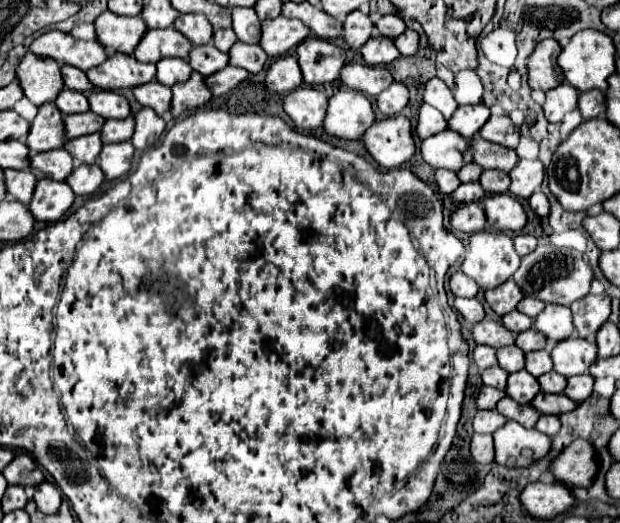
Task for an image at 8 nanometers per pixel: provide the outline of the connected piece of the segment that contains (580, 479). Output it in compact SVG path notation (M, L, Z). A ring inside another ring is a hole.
M577 439L573 441L553 463L551 473L555 481L567 487L591 487L597 475L597 451L591 443Z

